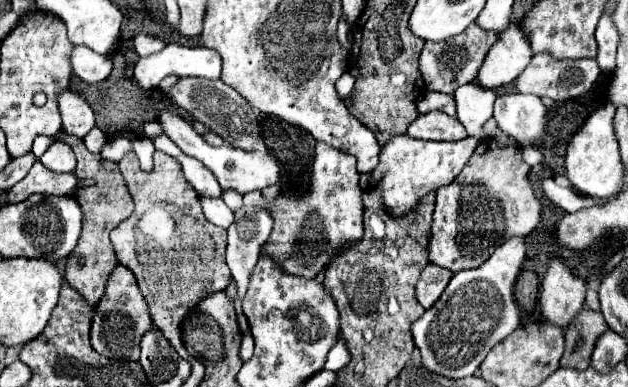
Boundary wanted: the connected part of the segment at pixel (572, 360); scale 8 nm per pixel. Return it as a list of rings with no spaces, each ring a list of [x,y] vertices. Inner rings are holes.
[[[583,310],[577,314],[577,320],[565,330],[565,352],[561,358],[561,368],[585,370],[591,364],[591,352],[595,348],[597,336],[607,330],[605,318],[601,312]]]

